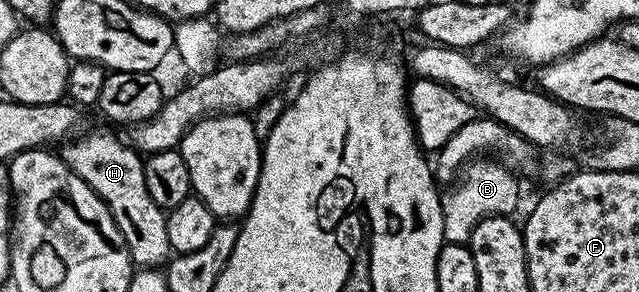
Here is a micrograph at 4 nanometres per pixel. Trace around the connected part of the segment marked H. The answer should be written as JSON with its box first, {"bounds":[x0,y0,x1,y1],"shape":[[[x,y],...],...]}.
{"bounds":[60,131,171,269],"shape":[[[93,131],[82,139],[77,138],[70,138],[60,148],[60,159],[108,205],[134,264],[141,269],[160,268],[171,255],[166,212],[155,205],[155,201],[151,201],[151,193],[147,193],[142,156],[127,143],[125,147],[124,141],[116,139],[109,131]]]}

